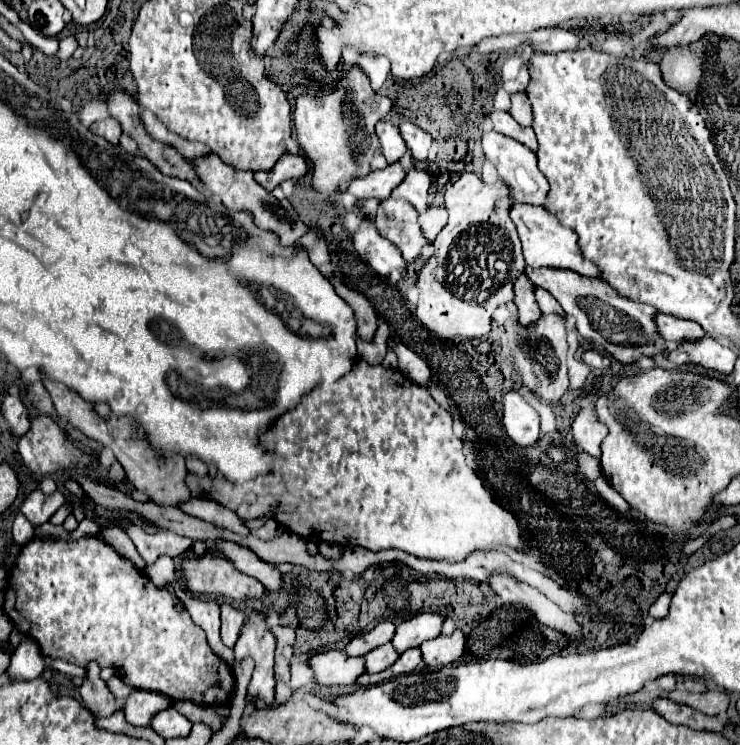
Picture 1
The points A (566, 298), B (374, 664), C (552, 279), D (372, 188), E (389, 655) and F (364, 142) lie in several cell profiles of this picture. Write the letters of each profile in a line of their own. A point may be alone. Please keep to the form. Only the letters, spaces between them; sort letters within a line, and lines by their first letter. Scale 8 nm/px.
A C
B E
D
F

